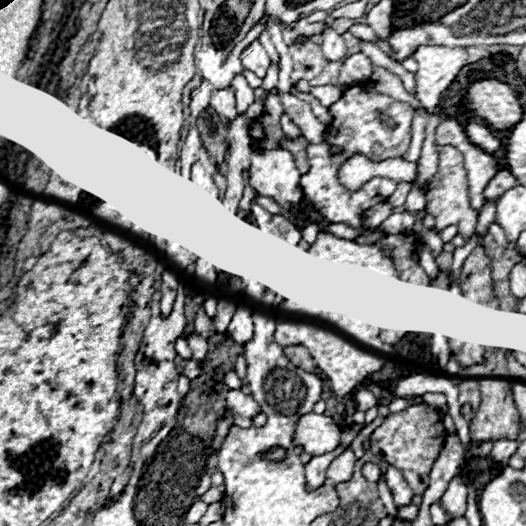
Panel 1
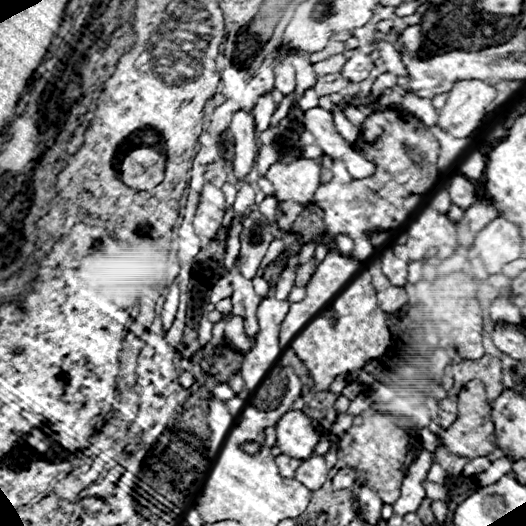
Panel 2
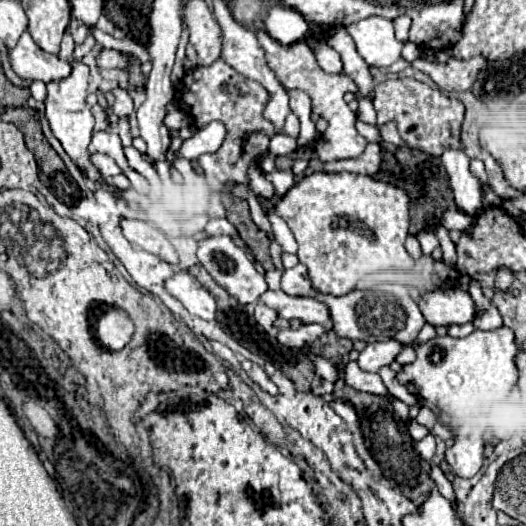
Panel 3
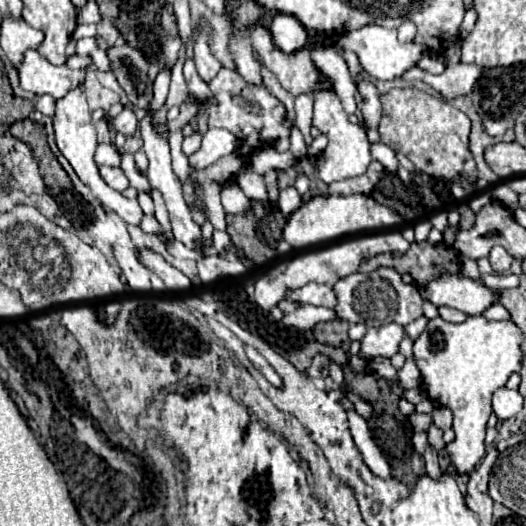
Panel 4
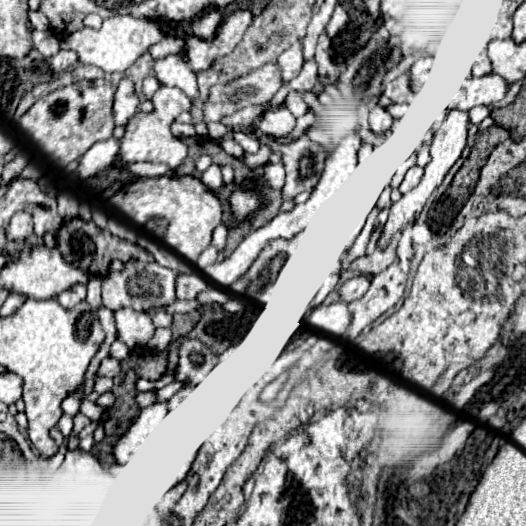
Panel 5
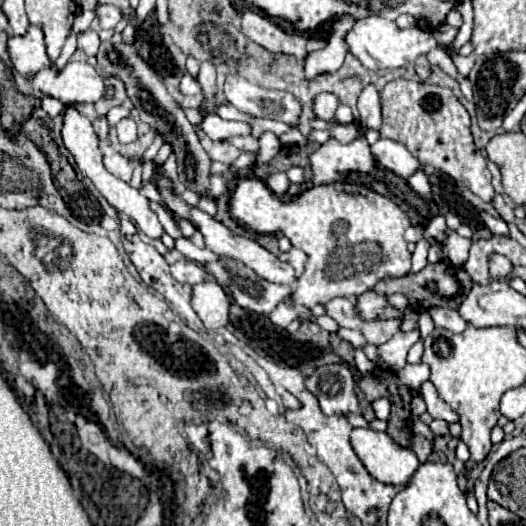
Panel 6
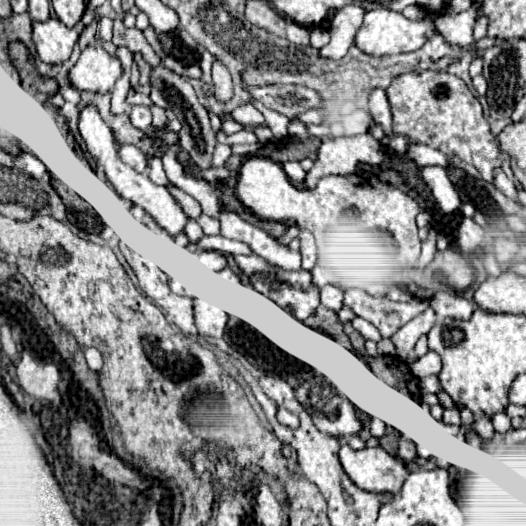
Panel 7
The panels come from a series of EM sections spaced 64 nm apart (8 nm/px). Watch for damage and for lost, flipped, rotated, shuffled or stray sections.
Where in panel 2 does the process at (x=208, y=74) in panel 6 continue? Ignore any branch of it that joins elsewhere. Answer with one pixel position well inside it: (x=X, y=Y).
(x=468, y=101)

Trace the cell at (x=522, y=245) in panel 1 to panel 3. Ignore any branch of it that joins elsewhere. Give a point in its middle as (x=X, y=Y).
(x=402, y=24)

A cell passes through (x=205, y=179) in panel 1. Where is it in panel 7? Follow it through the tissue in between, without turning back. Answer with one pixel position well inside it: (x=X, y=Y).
(x=211, y=316)

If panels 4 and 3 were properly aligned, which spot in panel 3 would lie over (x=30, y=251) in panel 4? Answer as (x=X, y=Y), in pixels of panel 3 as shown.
(x=27, y=236)

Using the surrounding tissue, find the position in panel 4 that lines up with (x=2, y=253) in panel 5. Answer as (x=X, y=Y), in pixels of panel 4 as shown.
(x=517, y=277)

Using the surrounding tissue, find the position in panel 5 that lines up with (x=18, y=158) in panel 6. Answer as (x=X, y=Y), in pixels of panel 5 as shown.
(x=503, y=170)

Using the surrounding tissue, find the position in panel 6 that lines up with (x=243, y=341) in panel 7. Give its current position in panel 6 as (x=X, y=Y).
(x=251, y=330)

